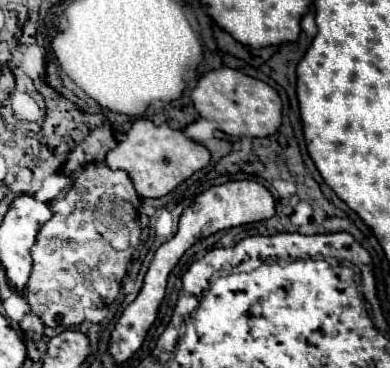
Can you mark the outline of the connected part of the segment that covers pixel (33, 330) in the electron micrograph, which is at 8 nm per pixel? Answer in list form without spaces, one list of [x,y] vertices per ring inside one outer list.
[[[26,313],[24,317],[22,317],[22,321],[20,321],[20,327],[24,329],[24,333],[28,335],[28,337],[32,337],[32,339],[42,339],[42,335],[44,335],[44,325],[42,325],[42,321],[40,321],[40,317],[38,315],[34,315],[34,313]]]

